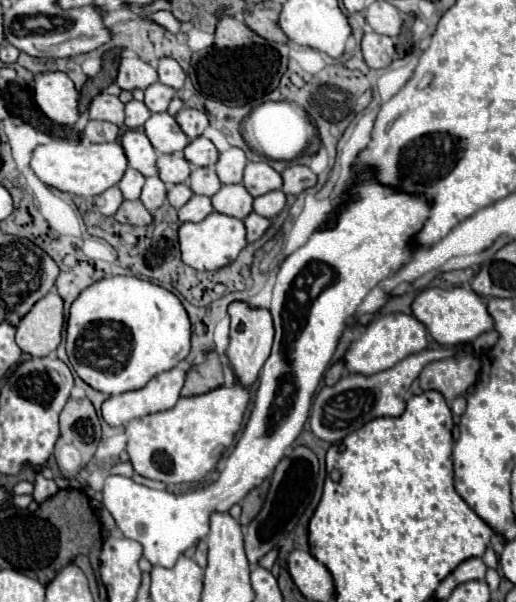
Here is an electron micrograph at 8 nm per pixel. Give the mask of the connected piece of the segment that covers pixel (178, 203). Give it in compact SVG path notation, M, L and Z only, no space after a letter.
M174 184L168 188L168 202L174 208L182 208L192 196L192 190L188 188L188 184Z

